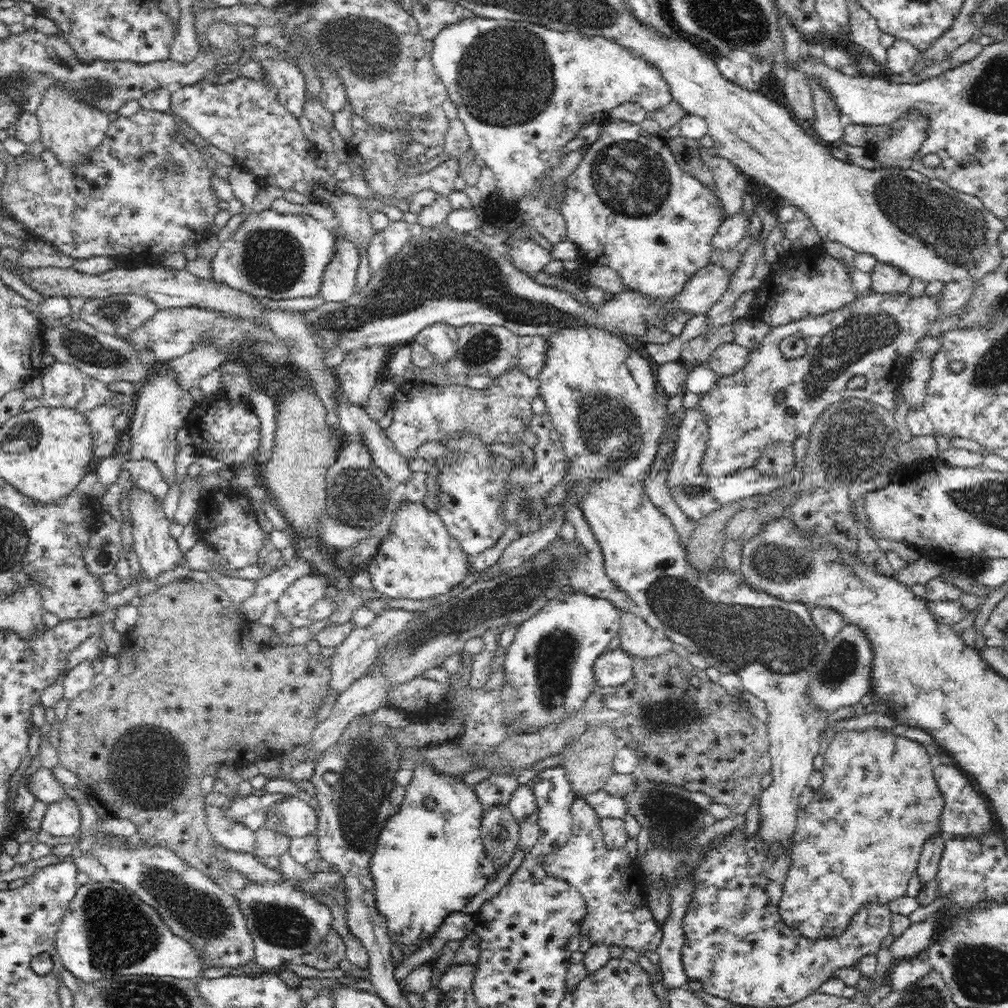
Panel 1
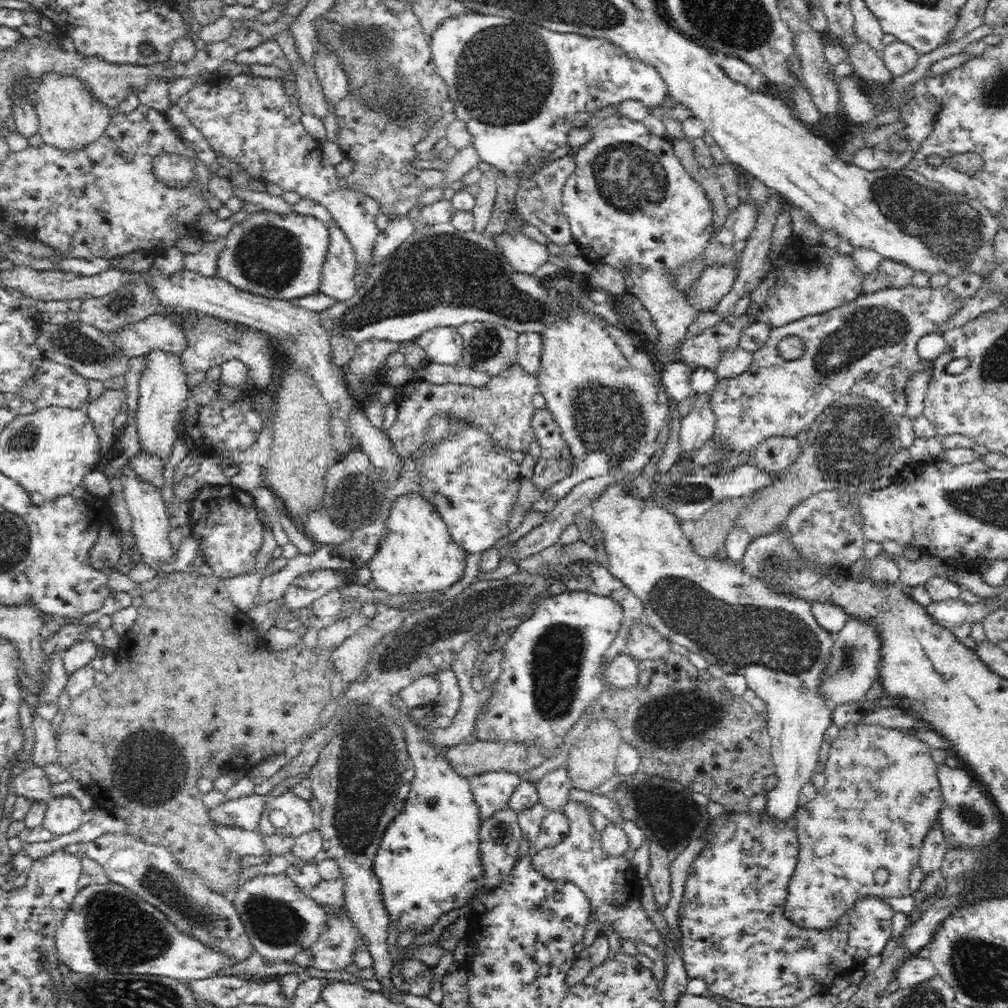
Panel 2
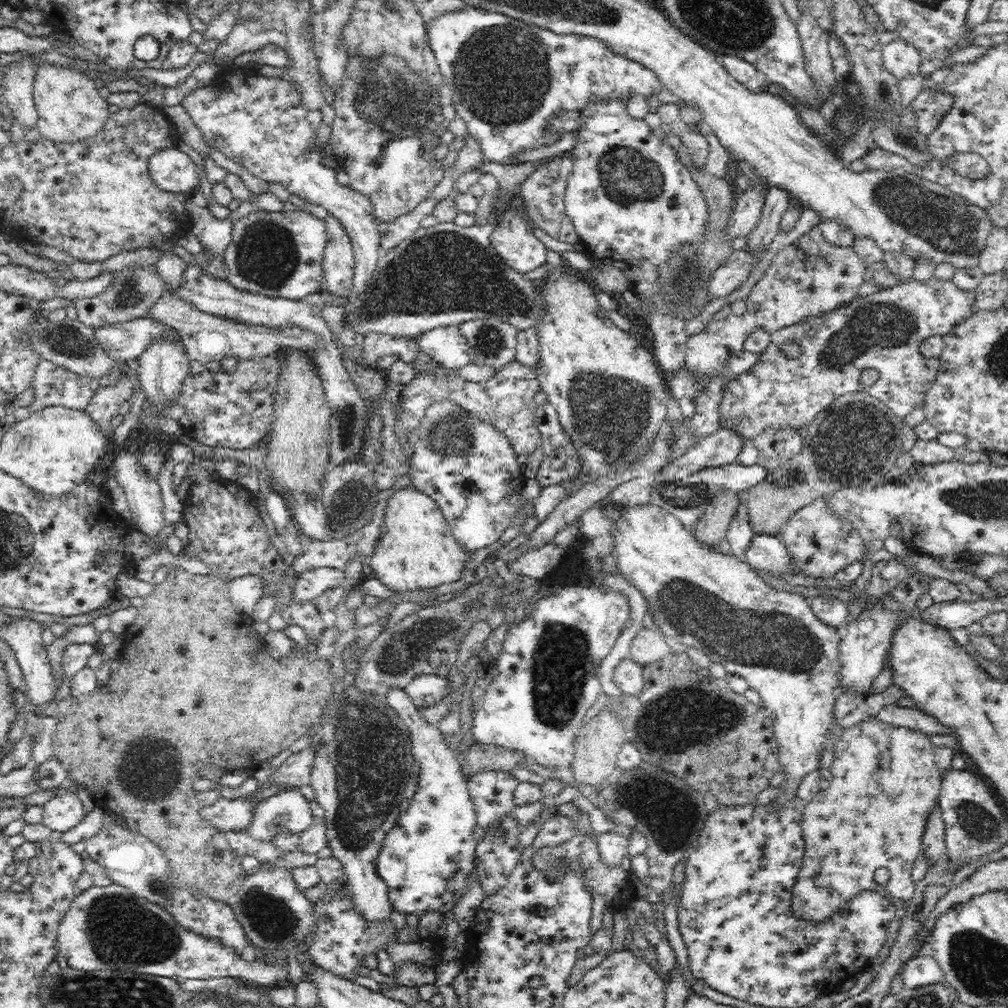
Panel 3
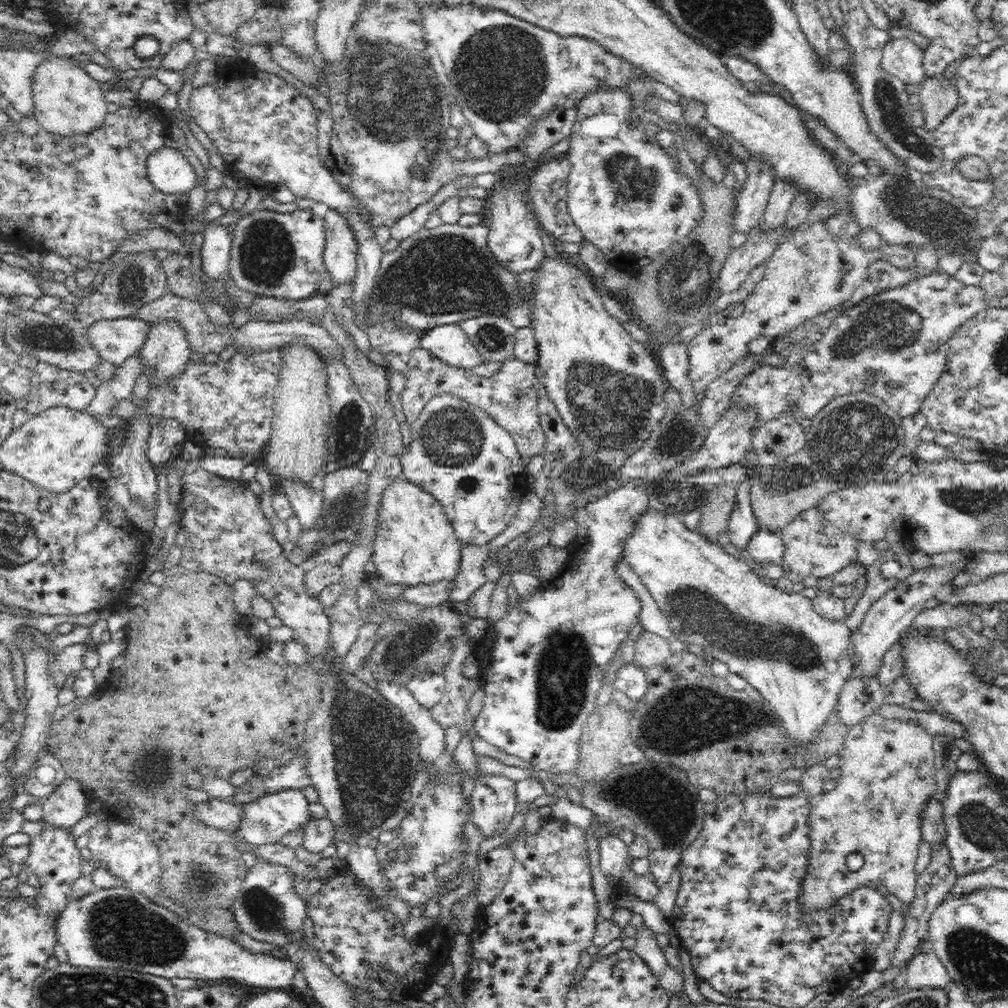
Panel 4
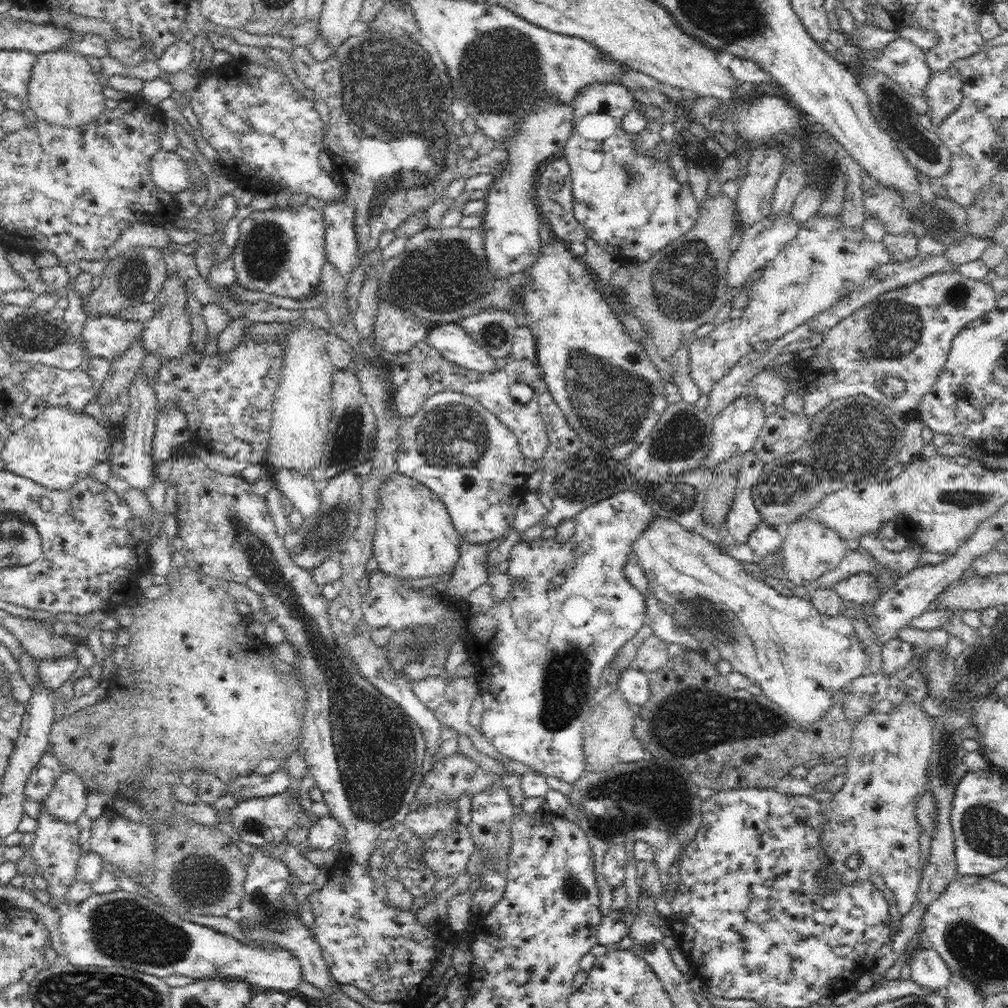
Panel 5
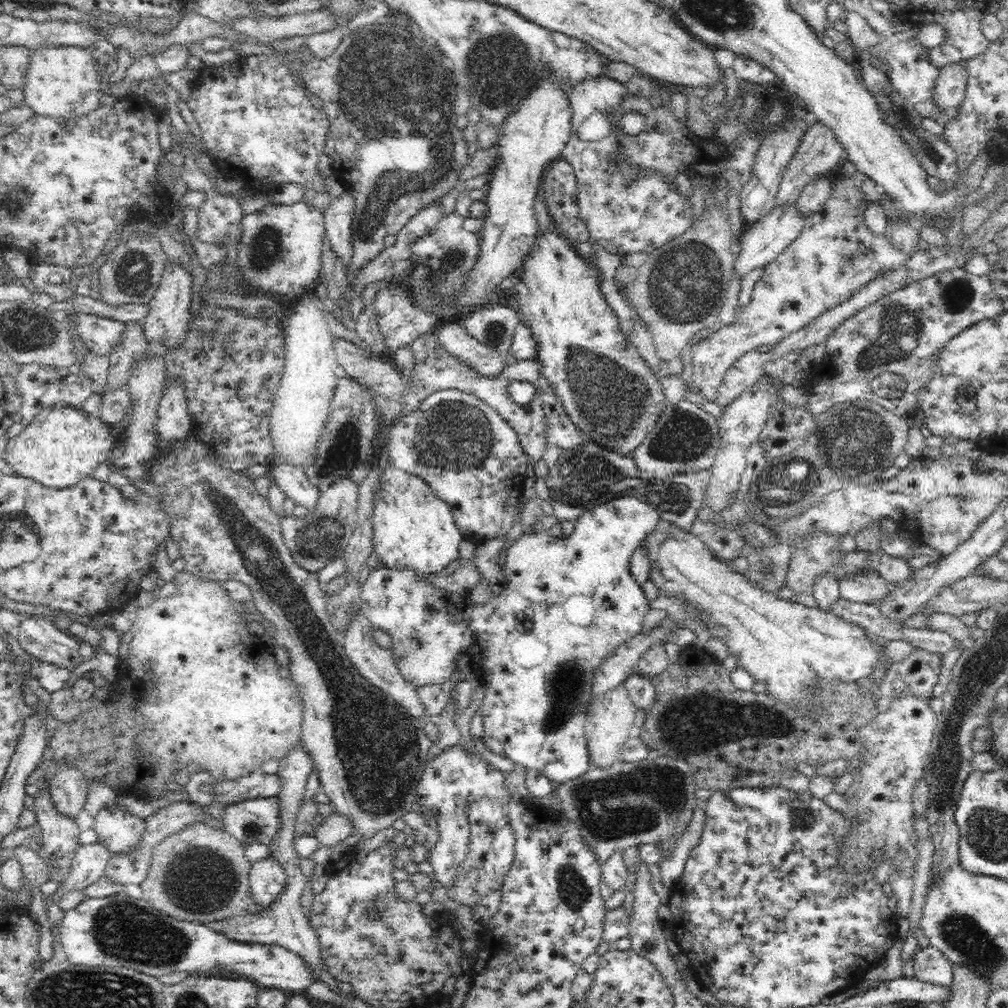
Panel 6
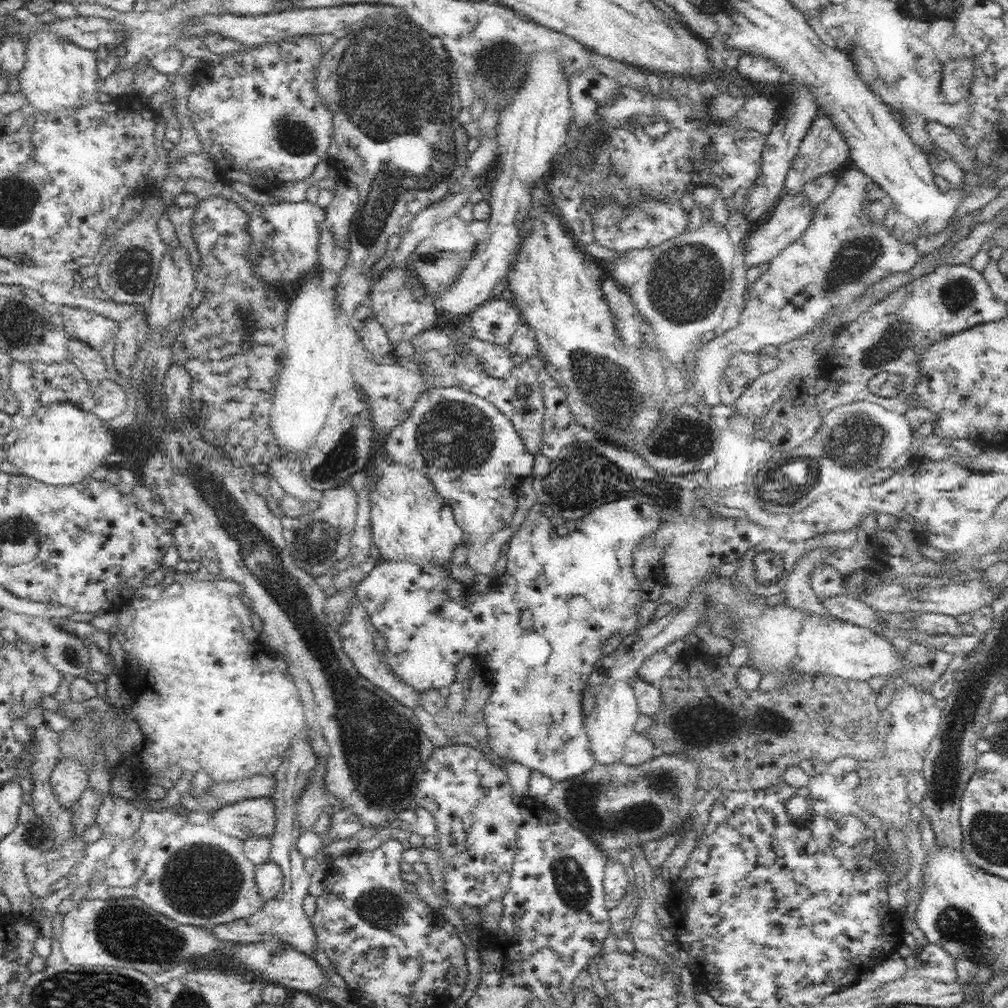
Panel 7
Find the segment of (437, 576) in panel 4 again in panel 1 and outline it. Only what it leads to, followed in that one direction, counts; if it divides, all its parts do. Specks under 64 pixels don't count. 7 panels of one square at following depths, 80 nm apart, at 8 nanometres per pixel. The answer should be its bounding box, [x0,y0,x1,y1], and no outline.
[368,500,471,599]

